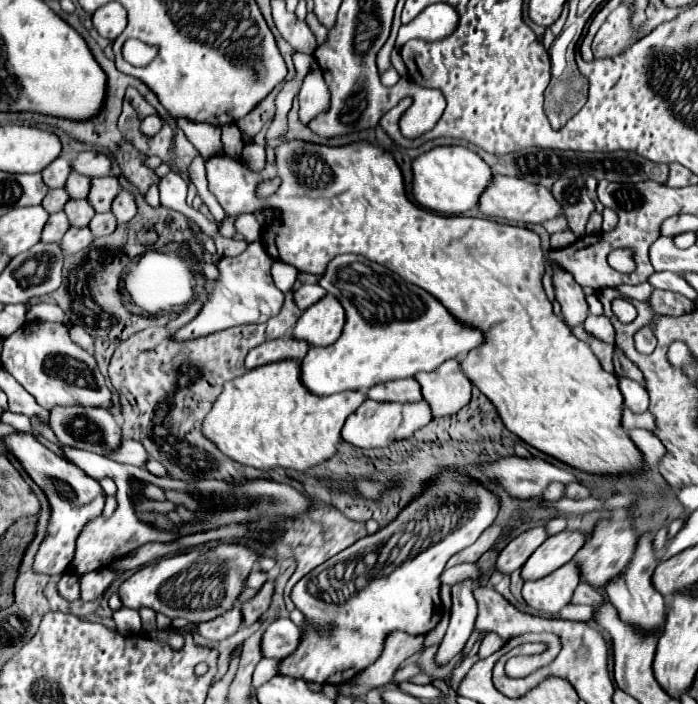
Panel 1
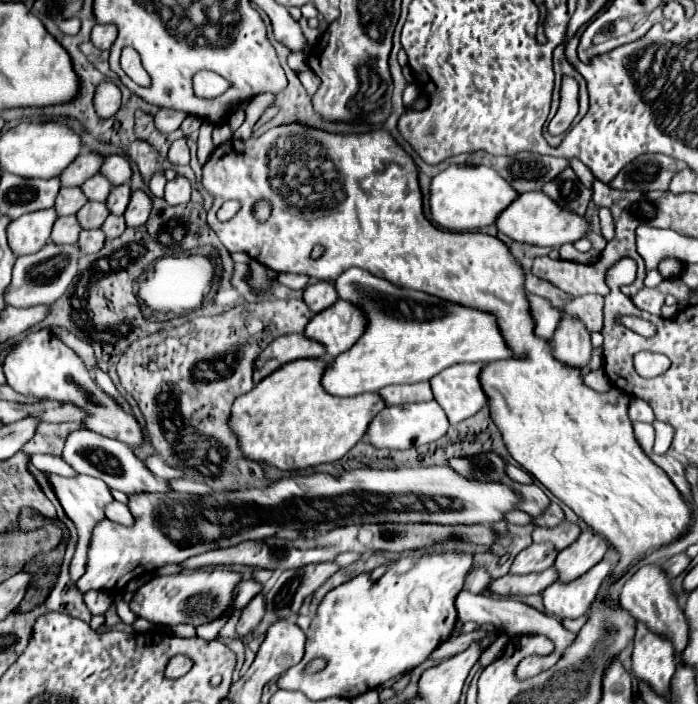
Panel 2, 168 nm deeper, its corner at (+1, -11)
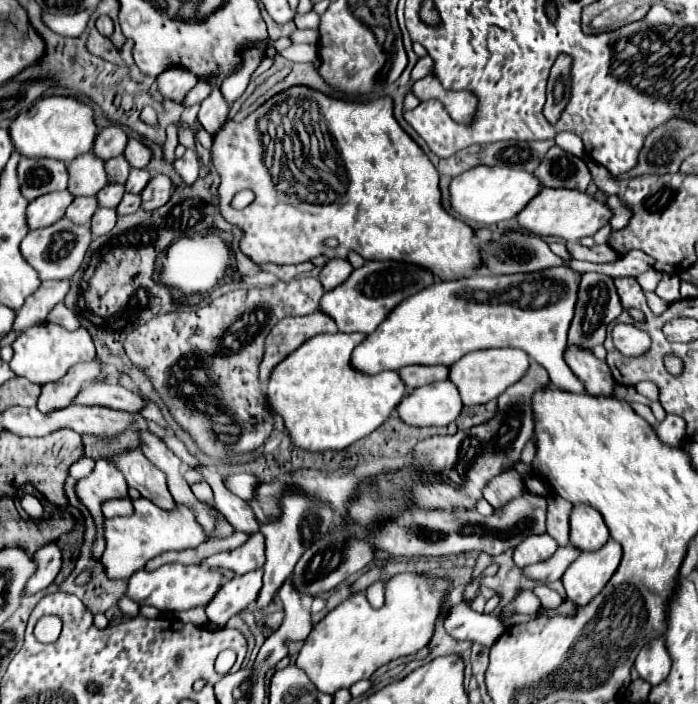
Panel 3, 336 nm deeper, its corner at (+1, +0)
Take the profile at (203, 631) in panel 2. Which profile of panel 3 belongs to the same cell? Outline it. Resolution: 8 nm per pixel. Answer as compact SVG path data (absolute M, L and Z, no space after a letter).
M254 569L222 585L222 589L214 595L214 601L206 605L206 615L210 623L224 627L232 615L252 605L262 589L262 573L264 569Z

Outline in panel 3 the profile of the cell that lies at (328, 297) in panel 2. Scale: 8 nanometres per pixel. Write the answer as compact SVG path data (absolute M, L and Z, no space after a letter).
M330 259L320 271L320 281L322 281L324 289L330 291L330 289L338 287L340 283L344 283L352 271L354 271L354 267L350 265L348 259Z

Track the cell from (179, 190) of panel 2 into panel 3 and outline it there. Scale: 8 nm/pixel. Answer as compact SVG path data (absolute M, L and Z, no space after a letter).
M186 149L182 159L176 159L176 171L180 173L180 177L190 185L198 179L200 173L200 165L198 165L198 155L192 149Z

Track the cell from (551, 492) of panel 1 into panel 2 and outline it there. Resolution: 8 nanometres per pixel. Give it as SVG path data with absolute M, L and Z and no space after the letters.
M514 482L514 488L518 488L518 492L522 492L522 496L524 496L520 510L528 512L530 516L542 516L542 512L546 512L546 508L550 506L550 498L546 496L546 492L540 486Z

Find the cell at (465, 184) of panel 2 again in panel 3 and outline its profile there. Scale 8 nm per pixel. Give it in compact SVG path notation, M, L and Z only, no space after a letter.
M476 167L454 177L450 183L454 211L466 221L482 225L514 219L528 205L528 201L540 193L540 189L542 183L538 181L538 177L522 169L508 169L508 167Z

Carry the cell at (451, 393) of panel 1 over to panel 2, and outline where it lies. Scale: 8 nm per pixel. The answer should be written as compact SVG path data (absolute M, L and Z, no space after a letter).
M454 364L430 378L434 400L442 406L450 424L474 416L486 404L486 396L478 384L482 366L484 364Z

